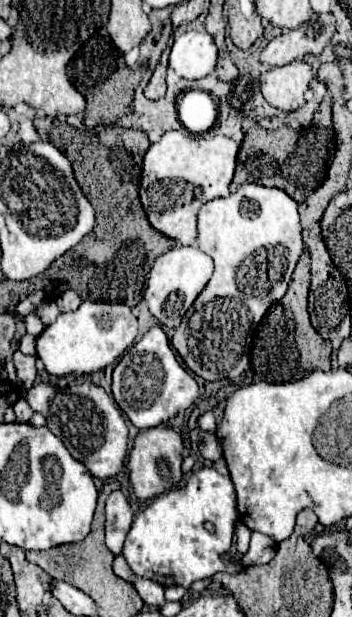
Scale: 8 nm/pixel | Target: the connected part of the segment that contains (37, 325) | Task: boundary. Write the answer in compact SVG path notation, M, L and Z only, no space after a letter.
M28 314L24 322L26 322L26 330L30 336L38 336L44 330L44 324L40 322L40 318L36 314Z

